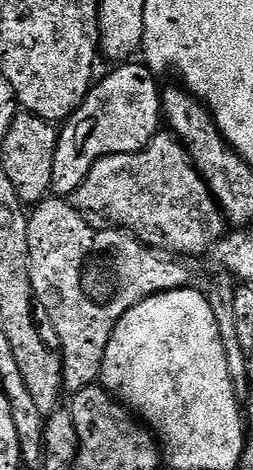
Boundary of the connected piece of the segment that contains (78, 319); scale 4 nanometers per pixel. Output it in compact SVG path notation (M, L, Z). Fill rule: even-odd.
M48 197L42 203L34 204L27 221L31 273L40 284L51 283L51 323L55 326L63 356L63 385L71 393L92 386L100 378L109 337L113 337L117 321L121 321L129 309L154 295L180 291L192 282L191 271L182 258L156 251L122 229L98 231L83 219L86 219L84 212L66 198Z

